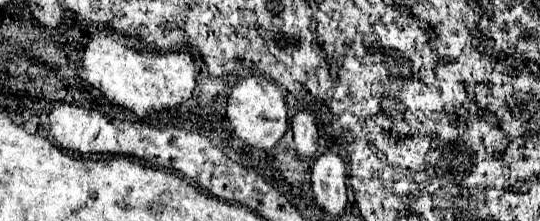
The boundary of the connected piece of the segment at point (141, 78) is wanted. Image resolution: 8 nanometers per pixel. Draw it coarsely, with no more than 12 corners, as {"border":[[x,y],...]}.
{"border":[[98,31],[82,67],[110,103],[144,117],[188,101],[190,53],[140,53]]}

